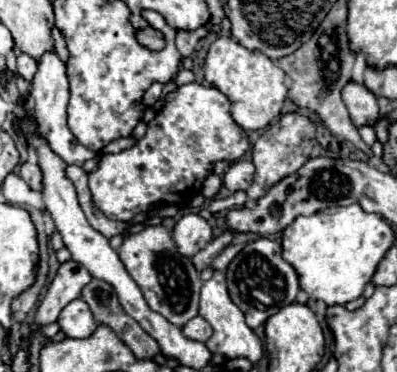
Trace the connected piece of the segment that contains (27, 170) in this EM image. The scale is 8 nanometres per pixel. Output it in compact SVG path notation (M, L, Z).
M23 162L19 168L19 176L33 188L33 190L41 190L41 170L35 162Z

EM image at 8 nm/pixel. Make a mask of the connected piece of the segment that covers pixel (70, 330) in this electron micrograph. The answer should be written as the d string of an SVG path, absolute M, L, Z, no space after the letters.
M81 298L69 302L61 310L57 322L59 322L61 330L65 332L65 336L69 336L69 338L89 338L93 334L93 330L97 328L89 306Z

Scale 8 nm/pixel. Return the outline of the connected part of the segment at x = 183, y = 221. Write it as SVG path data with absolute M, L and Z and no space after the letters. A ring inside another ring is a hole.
M185 214L173 228L173 240L183 256L195 256L213 238L213 230L199 214Z

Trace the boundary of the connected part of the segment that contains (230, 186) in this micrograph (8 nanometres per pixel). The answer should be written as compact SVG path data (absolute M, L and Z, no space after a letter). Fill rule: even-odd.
M233 162L227 172L223 174L223 186L229 192L237 192L237 190L247 190L251 184L251 176L253 176L253 164L251 162Z

